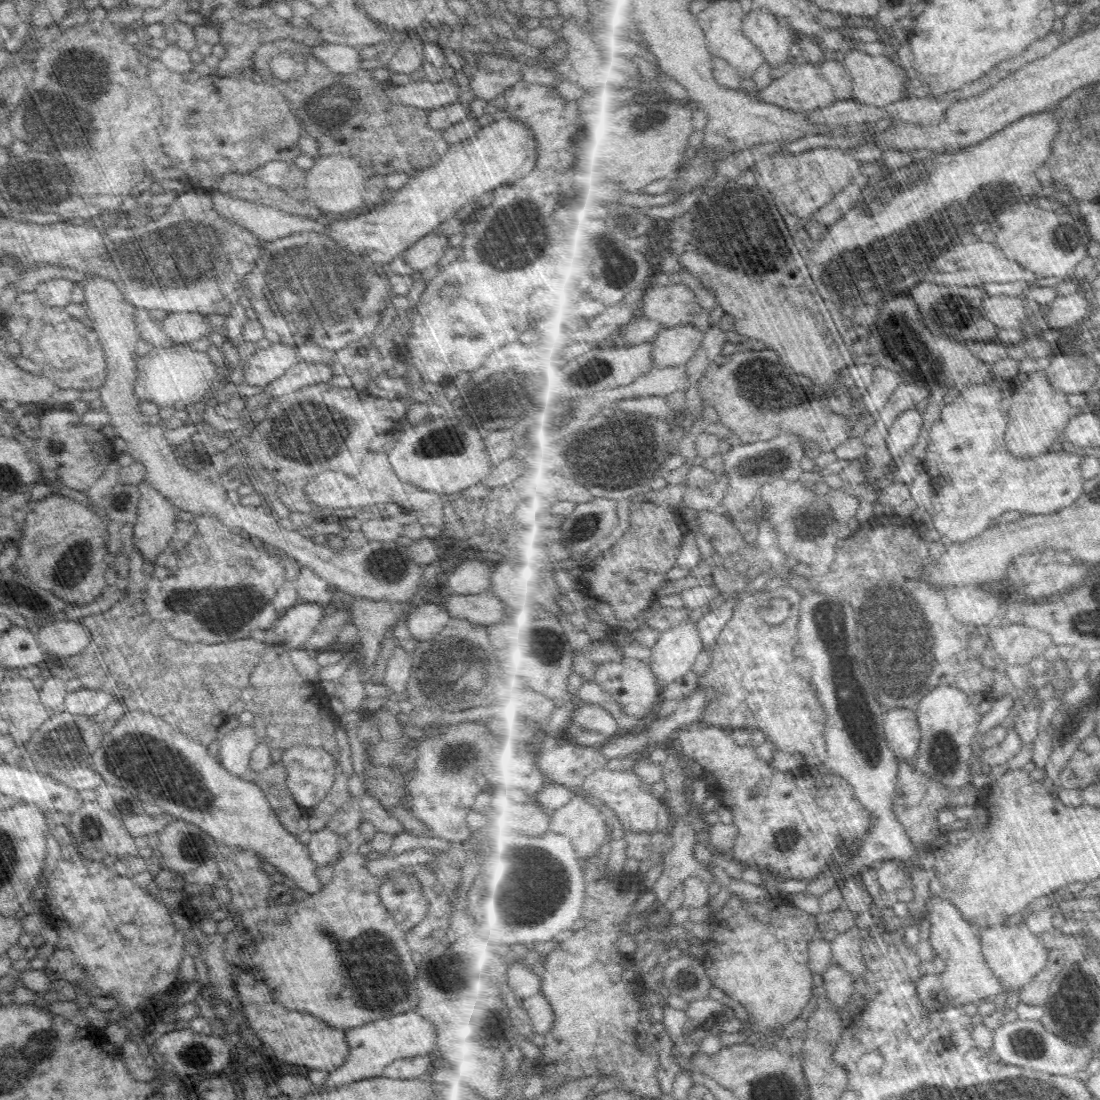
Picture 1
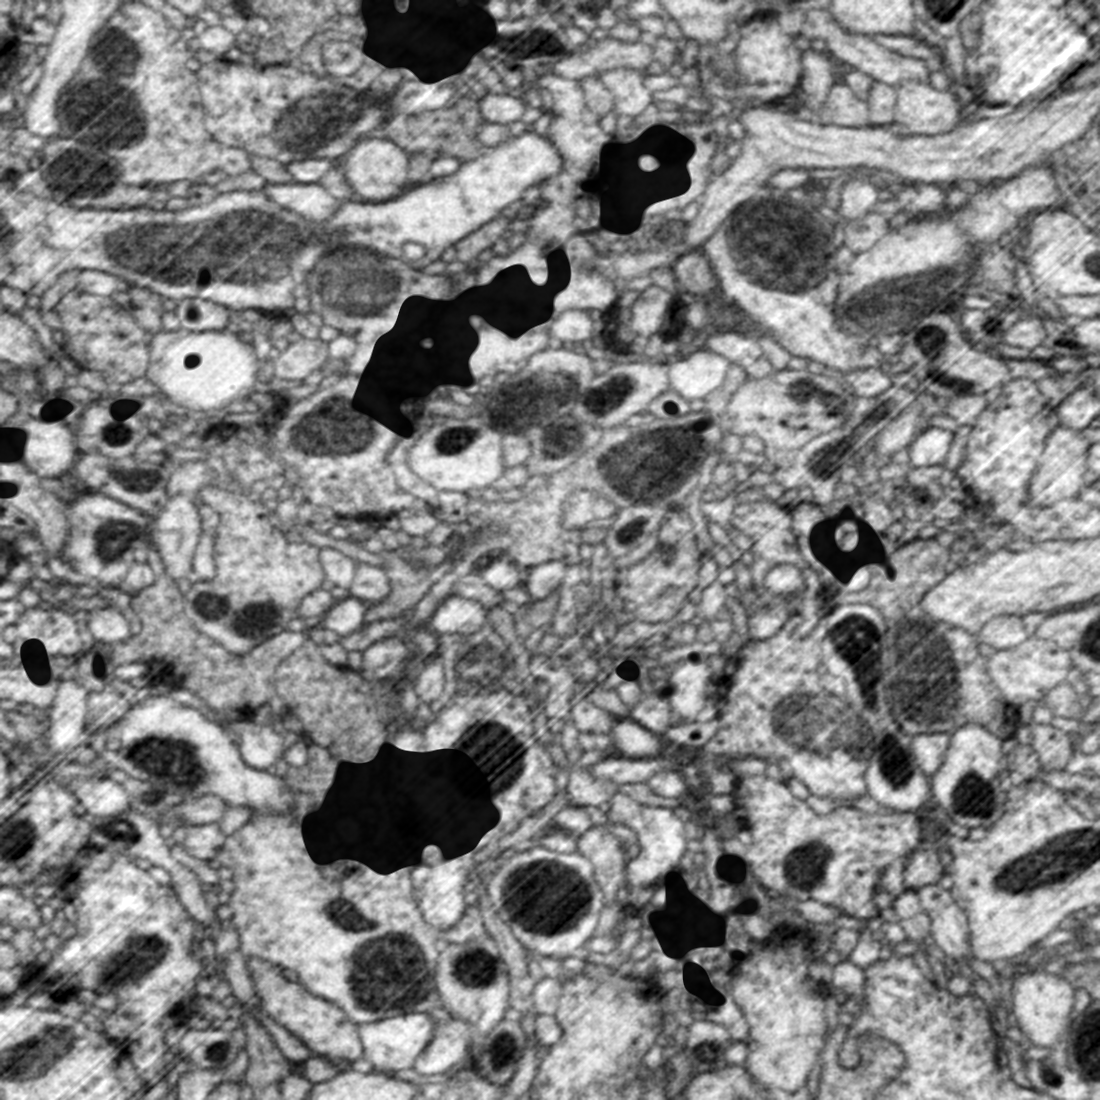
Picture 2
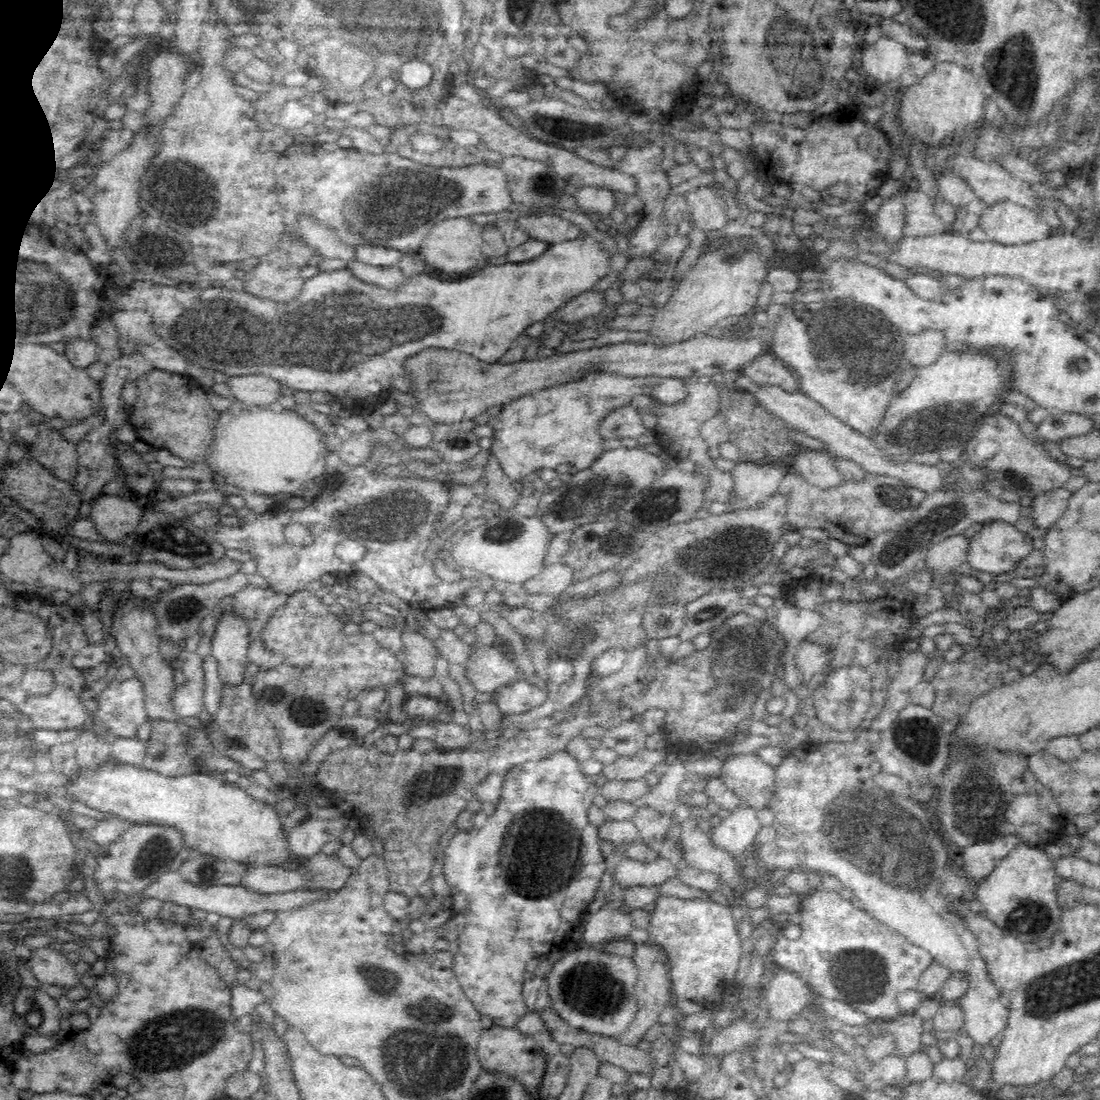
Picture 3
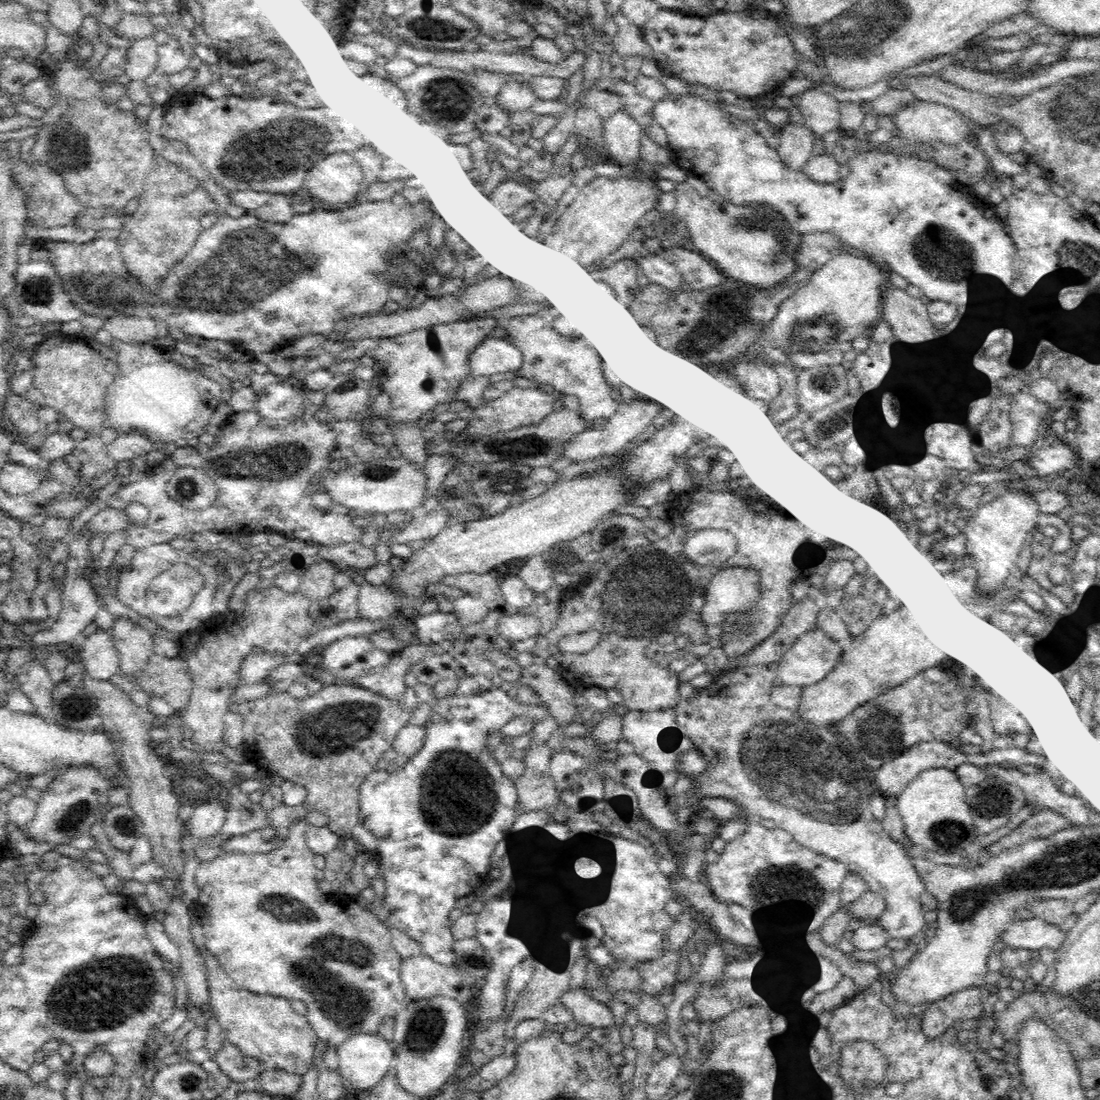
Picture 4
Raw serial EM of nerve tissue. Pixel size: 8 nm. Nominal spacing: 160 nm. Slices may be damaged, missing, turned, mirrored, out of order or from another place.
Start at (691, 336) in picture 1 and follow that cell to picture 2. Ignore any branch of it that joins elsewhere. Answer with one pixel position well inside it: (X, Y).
(693, 377)

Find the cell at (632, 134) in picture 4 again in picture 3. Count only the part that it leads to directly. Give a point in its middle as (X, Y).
(710, 212)

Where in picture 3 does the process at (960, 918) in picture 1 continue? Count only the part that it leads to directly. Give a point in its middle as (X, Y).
(830, 819)

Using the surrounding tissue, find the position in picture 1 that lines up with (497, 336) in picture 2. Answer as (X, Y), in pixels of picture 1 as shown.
(463, 344)

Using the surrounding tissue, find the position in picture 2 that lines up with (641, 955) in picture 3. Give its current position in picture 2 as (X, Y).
(594, 866)

